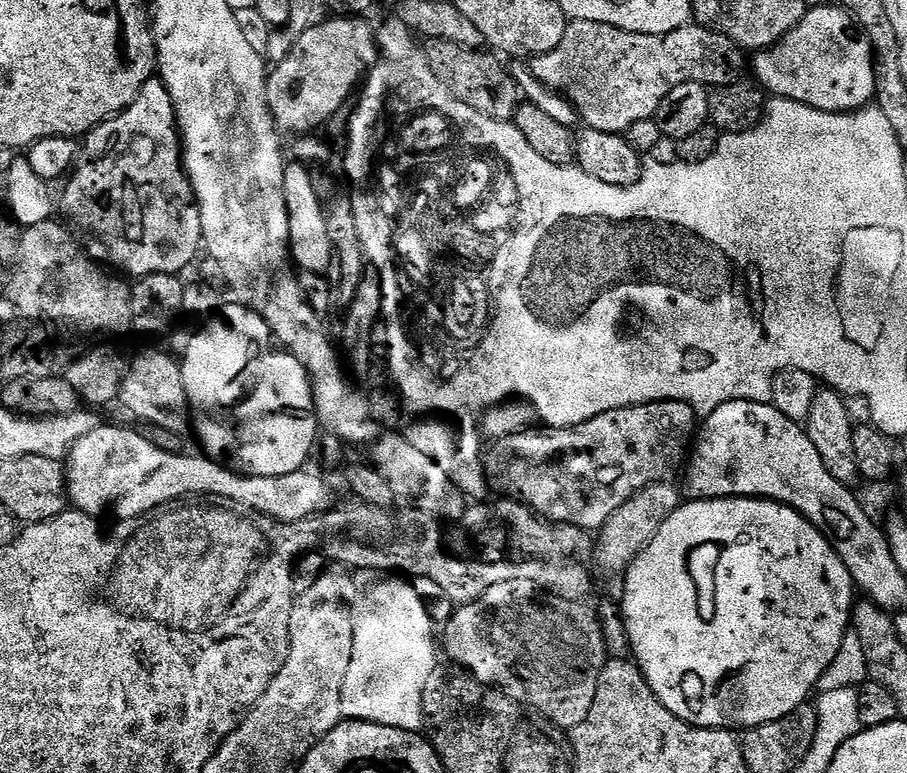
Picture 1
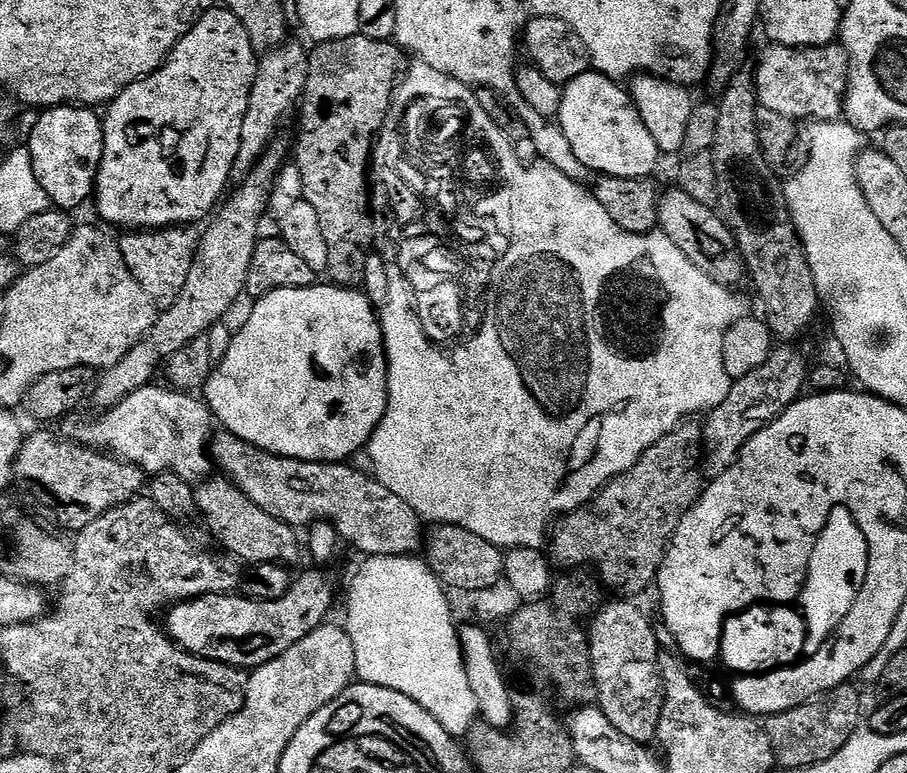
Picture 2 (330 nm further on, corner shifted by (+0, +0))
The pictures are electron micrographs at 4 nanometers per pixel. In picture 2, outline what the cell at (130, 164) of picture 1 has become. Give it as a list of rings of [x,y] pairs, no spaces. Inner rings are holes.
[[[205,11],[188,33],[173,46],[172,53],[168,55],[167,60],[158,71],[140,77],[137,83],[129,84],[124,91],[117,94],[115,100],[107,105],[108,117],[105,115],[102,120],[104,153],[102,154],[99,172],[96,175],[94,201],[96,200],[96,208],[100,211],[101,218],[124,228],[120,230],[155,230],[176,226],[181,222],[192,222],[188,220],[202,219],[201,221],[203,221],[205,219],[204,212],[209,211],[208,213],[211,213],[214,206],[221,203],[220,188],[224,188],[228,184],[230,165],[236,160],[236,146],[242,138],[244,106],[250,98],[254,75],[254,53],[252,51],[252,39],[244,35],[242,22],[238,22],[232,12],[219,11]]]

